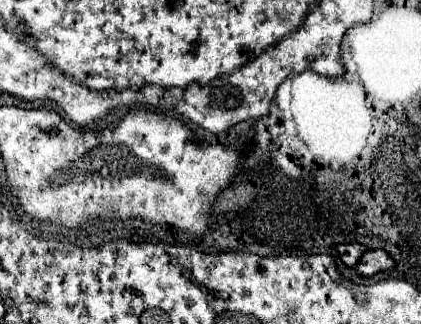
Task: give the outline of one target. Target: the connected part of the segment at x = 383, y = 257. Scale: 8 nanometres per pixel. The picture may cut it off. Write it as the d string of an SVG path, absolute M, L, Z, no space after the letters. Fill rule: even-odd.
M374 249L374 251L368 251L368 253L362 255L362 259L356 265L356 271L364 277L370 277L378 271L386 271L386 269L392 269L392 267L394 267L394 259L386 251Z

